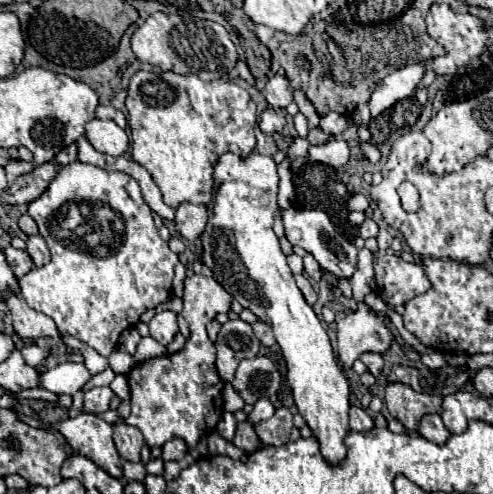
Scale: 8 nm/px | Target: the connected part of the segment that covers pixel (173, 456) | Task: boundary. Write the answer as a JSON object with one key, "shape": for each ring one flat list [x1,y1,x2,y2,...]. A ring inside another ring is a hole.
{"shape":[[173,438,173,440,169,440,167,444,163,444,163,456,161,456,161,458,163,458,165,462,169,462,169,460,181,460,185,454,187,454,185,442,179,440,179,438]]}

